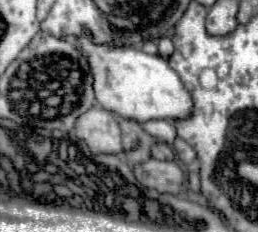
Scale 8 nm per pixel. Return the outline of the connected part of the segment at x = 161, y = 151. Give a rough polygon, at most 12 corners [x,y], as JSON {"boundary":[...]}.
{"boundary":[[157,142],[151,156],[157,160],[175,160],[175,152],[169,144]]}

